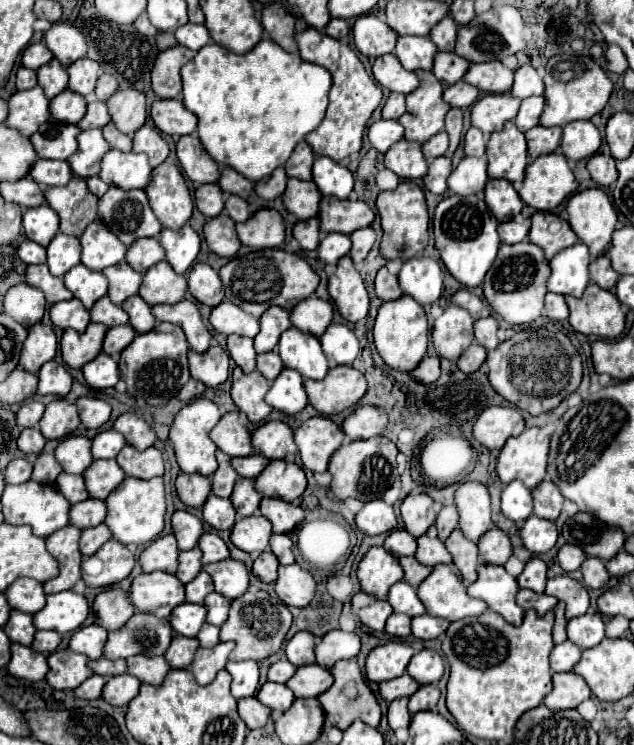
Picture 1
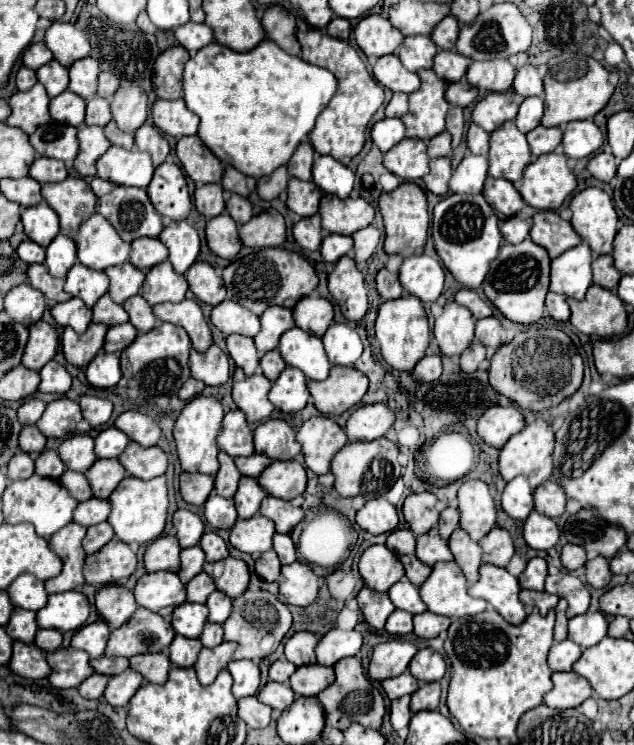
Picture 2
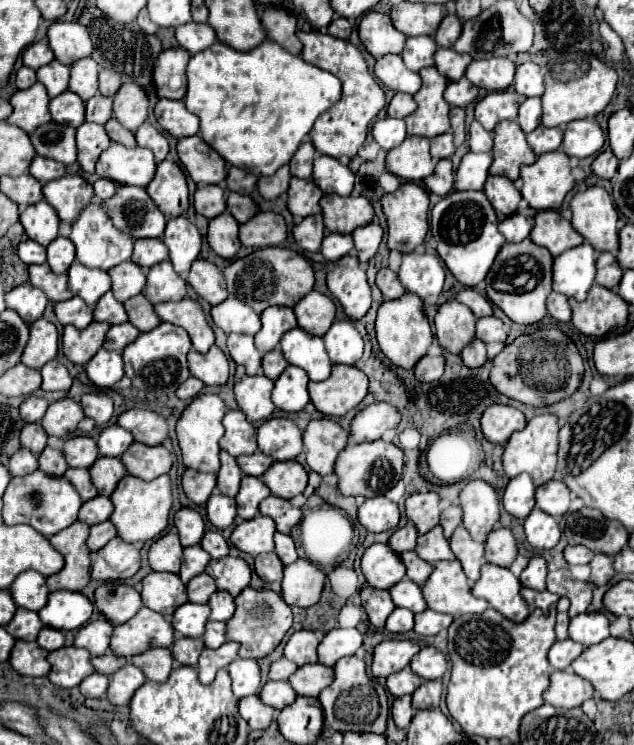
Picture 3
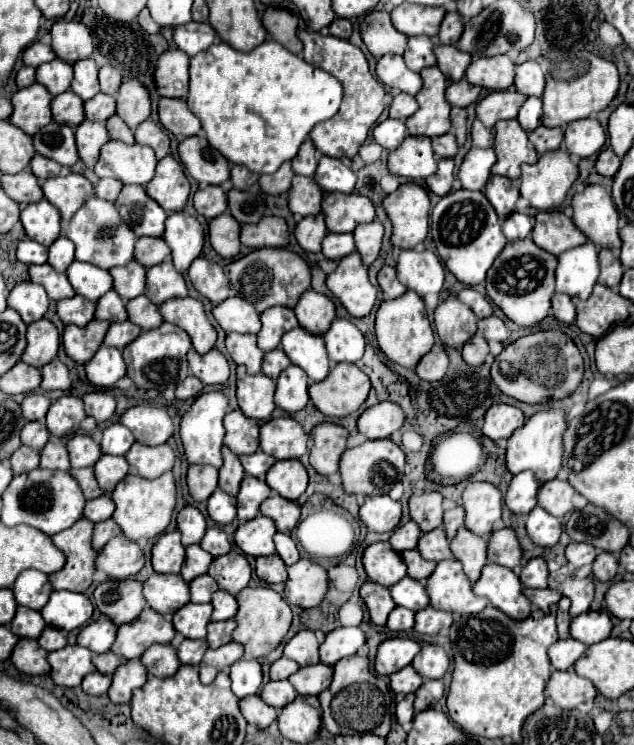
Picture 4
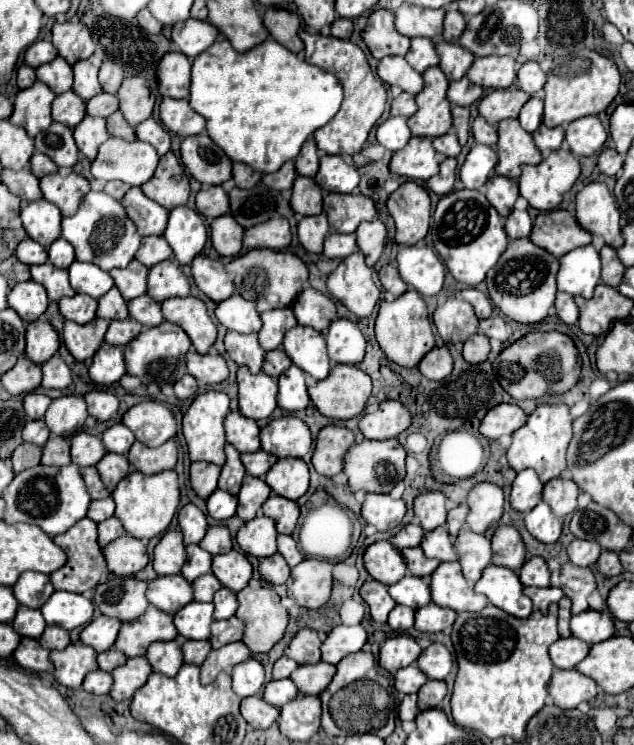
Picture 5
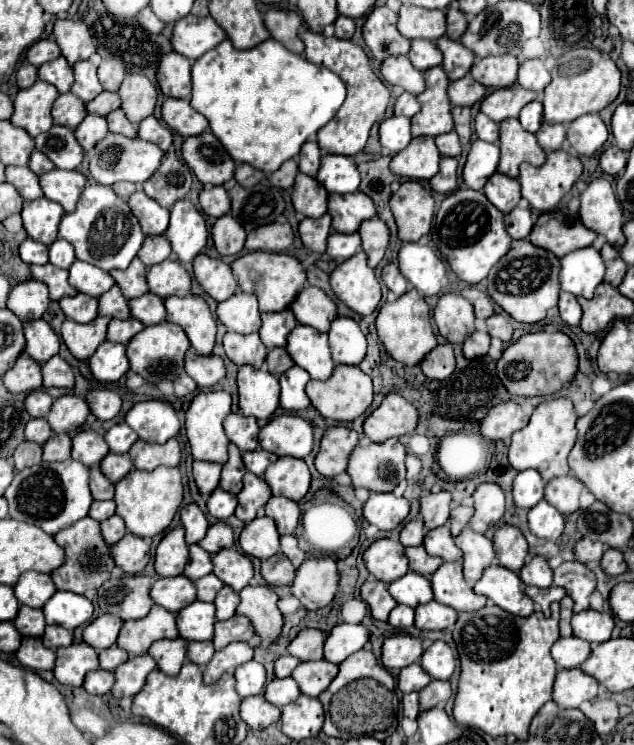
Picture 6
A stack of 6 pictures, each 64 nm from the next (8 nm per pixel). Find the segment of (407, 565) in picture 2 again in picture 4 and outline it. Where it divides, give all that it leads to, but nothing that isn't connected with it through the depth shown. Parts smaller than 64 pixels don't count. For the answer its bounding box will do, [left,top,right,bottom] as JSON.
[402,550,436,582]

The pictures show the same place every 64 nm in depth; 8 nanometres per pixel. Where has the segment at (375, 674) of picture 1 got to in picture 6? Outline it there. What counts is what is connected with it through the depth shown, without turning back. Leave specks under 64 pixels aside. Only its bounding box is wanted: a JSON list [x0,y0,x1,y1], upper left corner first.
[382,634,422,670]

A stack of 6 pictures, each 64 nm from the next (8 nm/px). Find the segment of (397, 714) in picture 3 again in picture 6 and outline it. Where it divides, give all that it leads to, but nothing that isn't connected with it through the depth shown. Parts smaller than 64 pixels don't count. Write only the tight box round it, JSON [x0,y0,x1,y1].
[402,692,420,720]

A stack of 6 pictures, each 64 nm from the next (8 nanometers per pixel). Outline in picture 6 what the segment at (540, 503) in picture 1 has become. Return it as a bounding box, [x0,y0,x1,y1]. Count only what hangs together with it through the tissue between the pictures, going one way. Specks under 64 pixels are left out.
[544,476,584,516]

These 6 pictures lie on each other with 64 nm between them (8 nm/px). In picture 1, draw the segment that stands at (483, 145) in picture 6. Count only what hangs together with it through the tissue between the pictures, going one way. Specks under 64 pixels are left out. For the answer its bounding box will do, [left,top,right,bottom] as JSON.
[448,158,488,196]

